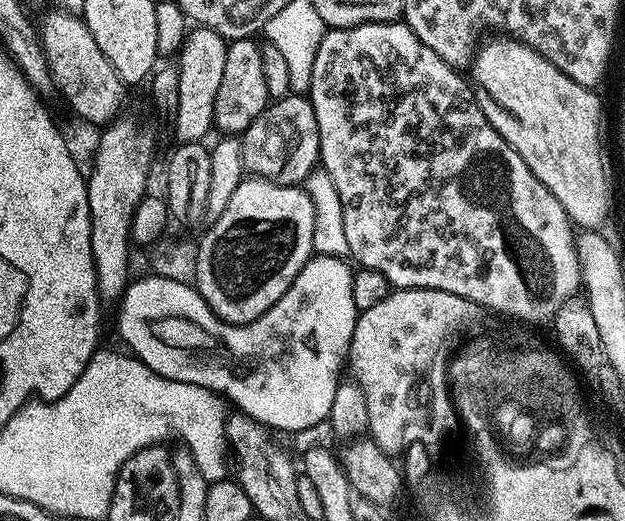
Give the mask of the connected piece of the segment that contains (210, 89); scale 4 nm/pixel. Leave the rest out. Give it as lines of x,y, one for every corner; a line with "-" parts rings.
193,27
184,40
184,47
178,53
178,110
174,113
177,141
200,142
208,131
213,131
215,102
218,88
222,86
227,49
224,37
209,28

